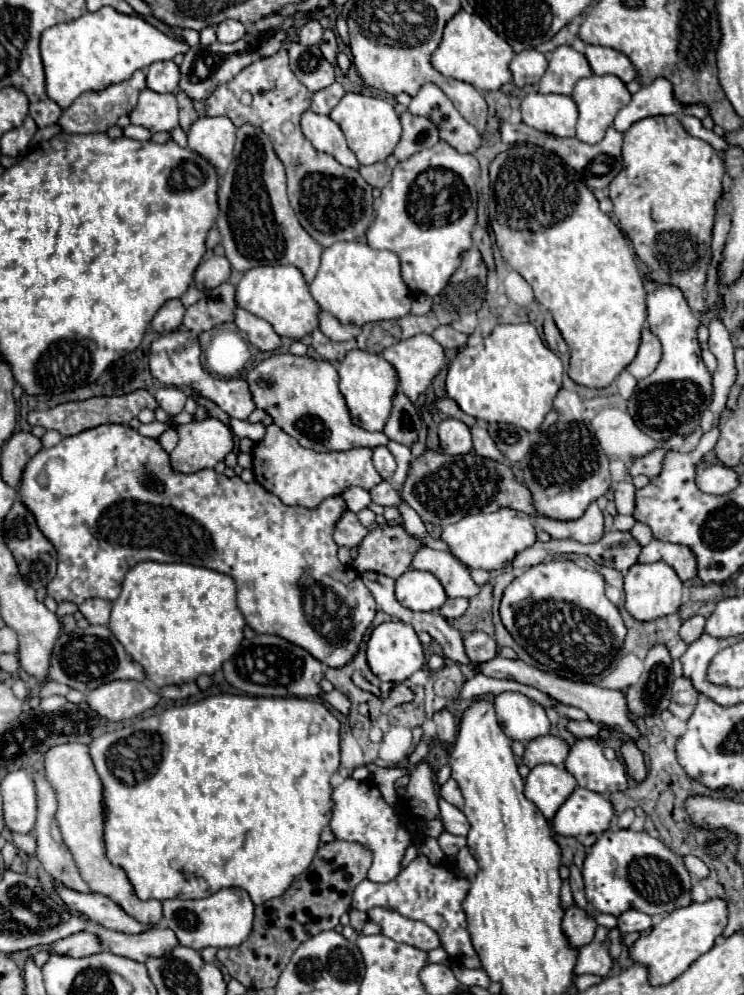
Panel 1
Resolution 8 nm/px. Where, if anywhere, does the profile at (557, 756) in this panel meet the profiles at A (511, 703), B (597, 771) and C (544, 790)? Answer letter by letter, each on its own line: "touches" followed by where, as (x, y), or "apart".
A: touches (536, 738)
B: touches (567, 754)
C: touches (546, 763)

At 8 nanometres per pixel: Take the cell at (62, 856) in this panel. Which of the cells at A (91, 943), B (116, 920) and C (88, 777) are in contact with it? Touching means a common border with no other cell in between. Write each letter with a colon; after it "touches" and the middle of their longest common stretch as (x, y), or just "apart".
A: apart
B: touches (72, 888)
C: touches (61, 833)

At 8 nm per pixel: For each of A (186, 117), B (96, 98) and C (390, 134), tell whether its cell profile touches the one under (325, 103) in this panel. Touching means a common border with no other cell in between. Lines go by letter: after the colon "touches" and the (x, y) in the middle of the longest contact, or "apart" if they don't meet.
A: apart
B: apart
C: touches (336, 104)

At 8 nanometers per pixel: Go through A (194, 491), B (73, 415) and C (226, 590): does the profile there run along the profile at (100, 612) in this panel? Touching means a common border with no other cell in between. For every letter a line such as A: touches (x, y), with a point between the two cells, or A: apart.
A: touches (96, 597)
B: apart
C: touches (110, 613)

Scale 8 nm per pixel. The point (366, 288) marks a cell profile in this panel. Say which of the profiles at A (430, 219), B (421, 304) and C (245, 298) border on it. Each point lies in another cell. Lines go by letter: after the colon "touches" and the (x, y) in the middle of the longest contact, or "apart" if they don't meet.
A: touches (399, 263)
B: touches (410, 304)
C: touches (313, 298)

